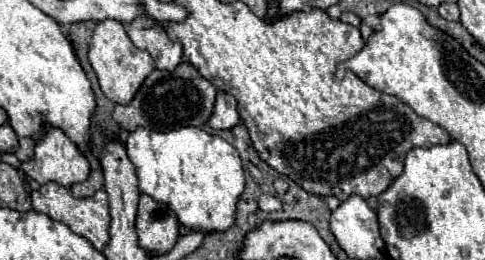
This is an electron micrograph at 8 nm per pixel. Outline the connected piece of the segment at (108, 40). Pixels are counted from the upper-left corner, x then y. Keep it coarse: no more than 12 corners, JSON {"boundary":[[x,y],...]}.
{"boundary":[[120,21],[98,23],[88,61],[102,93],[130,103],[154,59]]}

